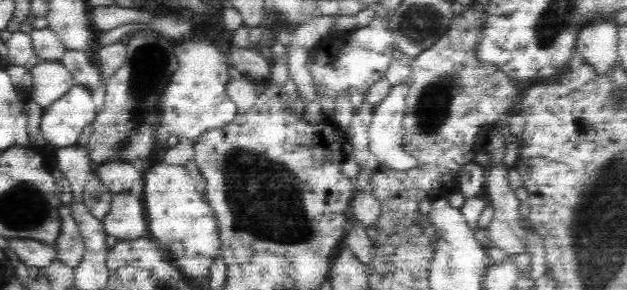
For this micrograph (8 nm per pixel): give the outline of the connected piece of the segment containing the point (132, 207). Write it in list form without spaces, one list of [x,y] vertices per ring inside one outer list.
[[[128,191],[113,194],[110,210],[101,221],[107,236],[114,236],[122,241],[152,238],[146,228],[146,216],[140,198]]]

